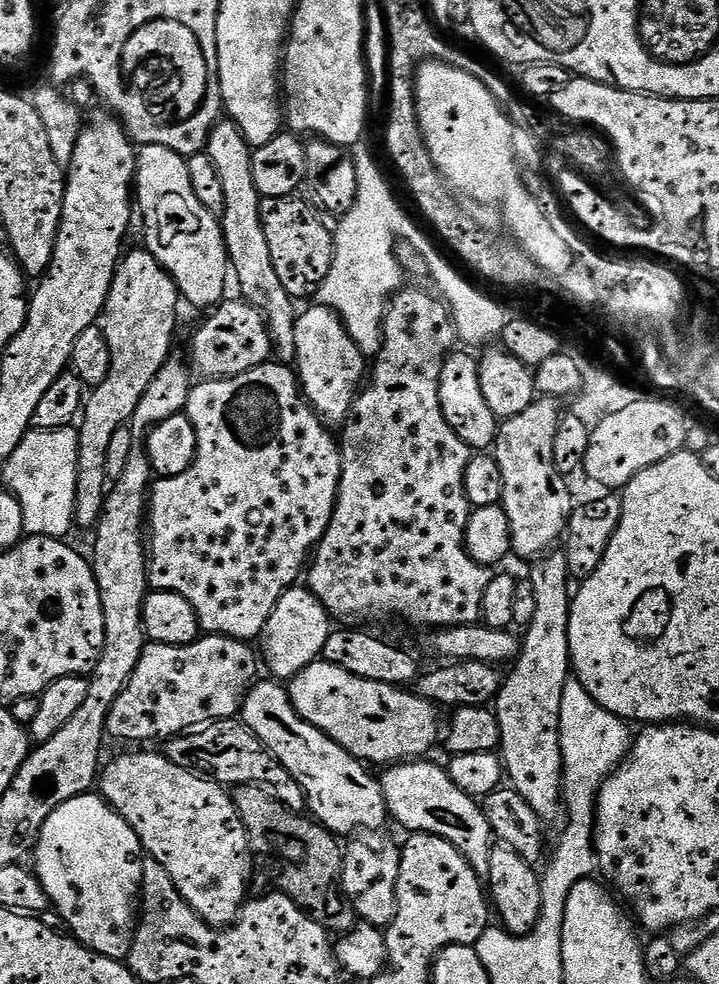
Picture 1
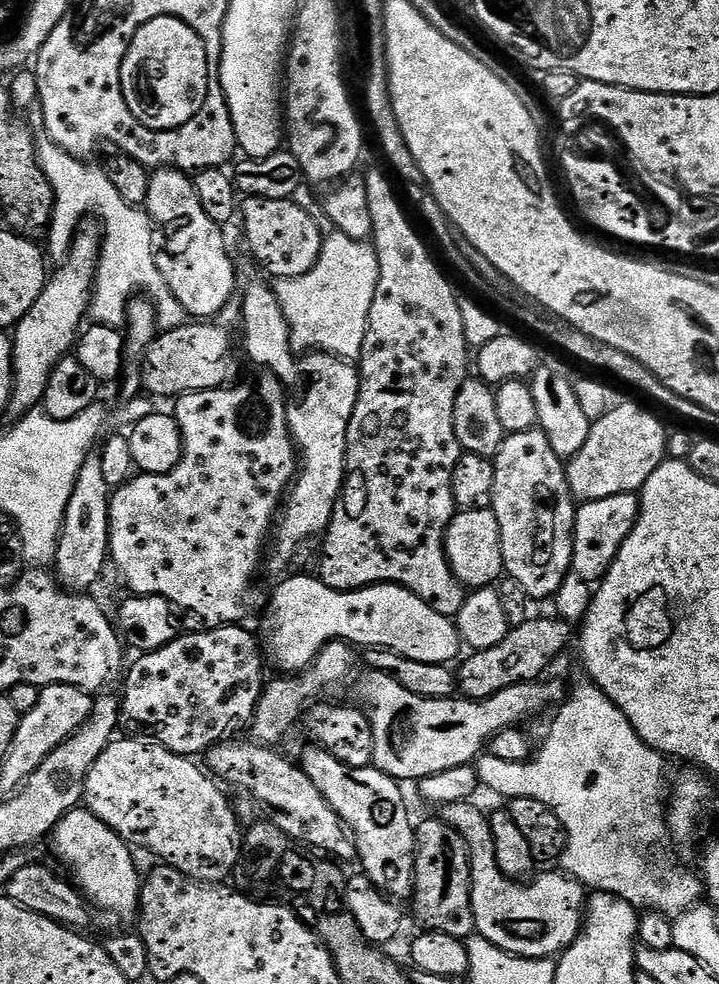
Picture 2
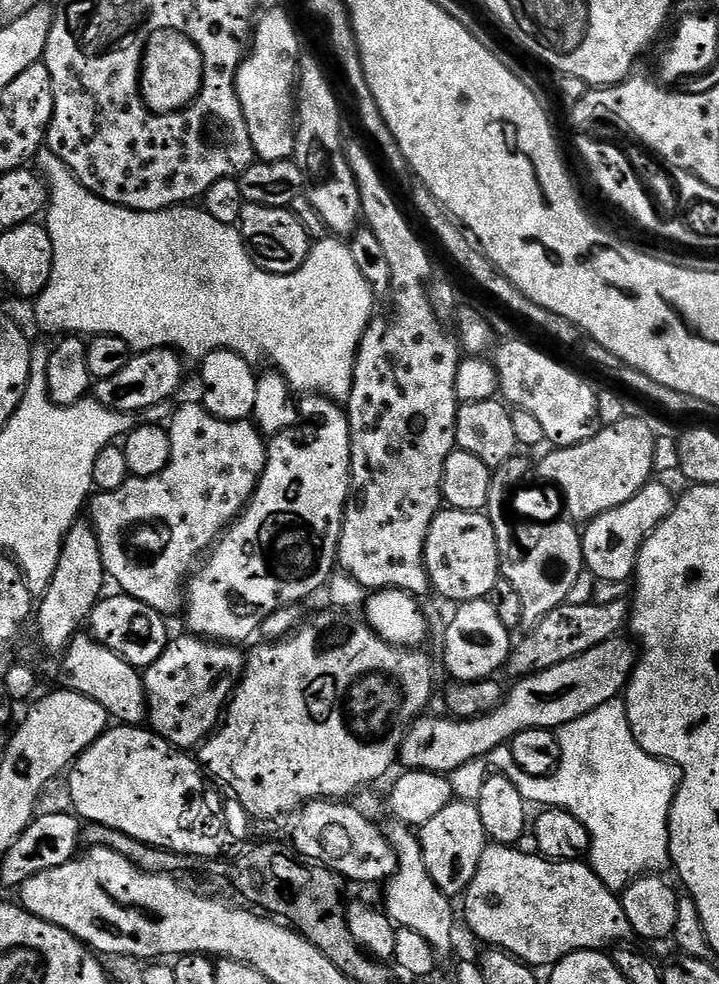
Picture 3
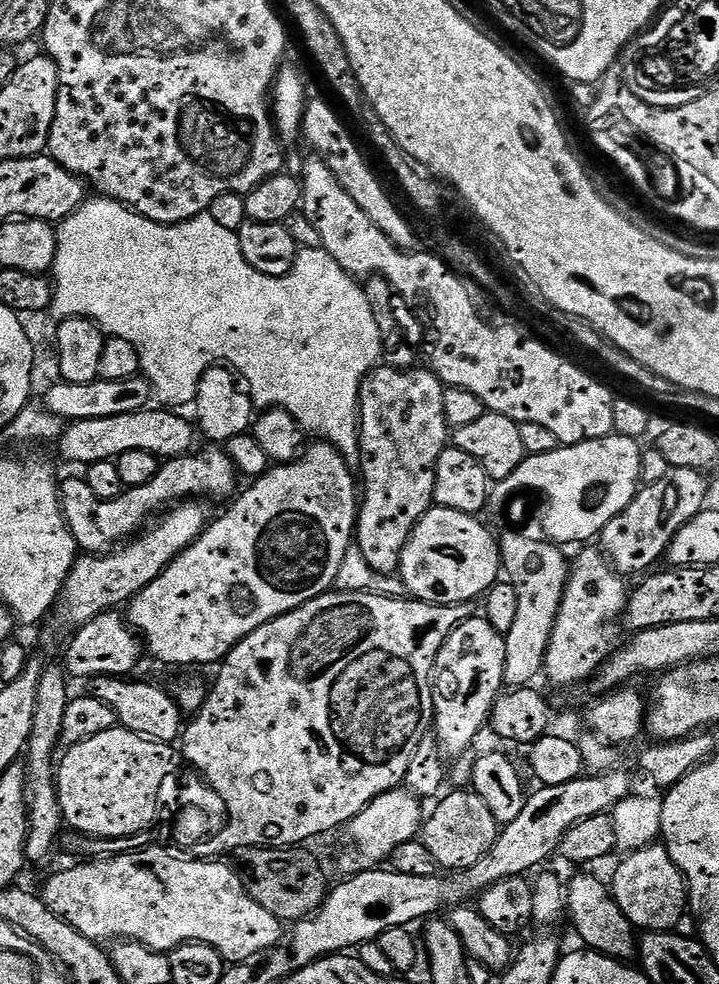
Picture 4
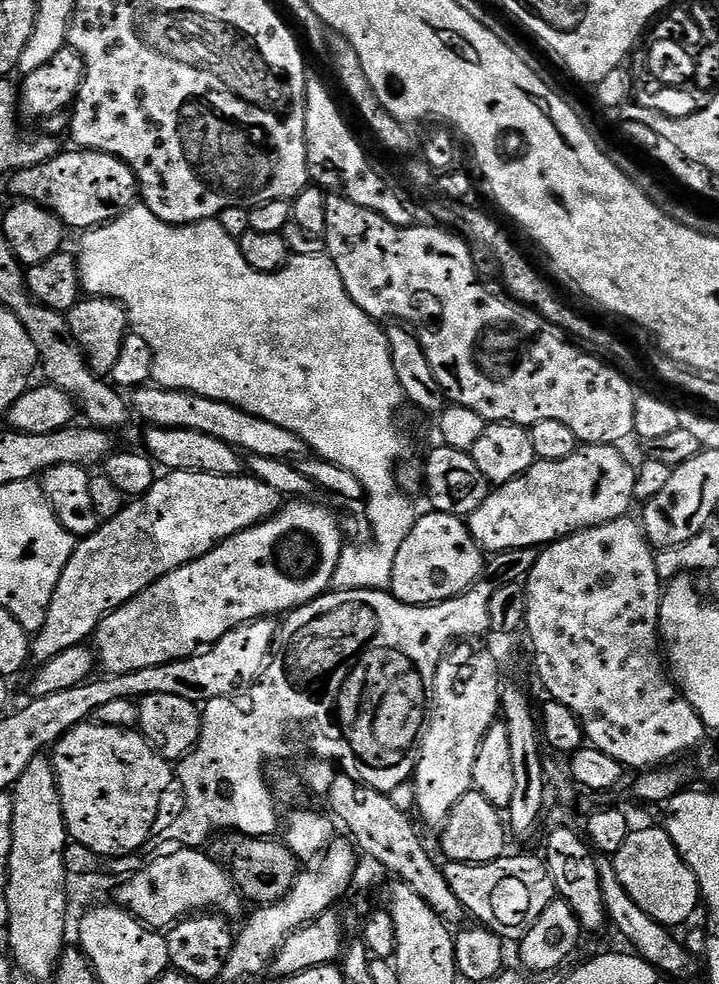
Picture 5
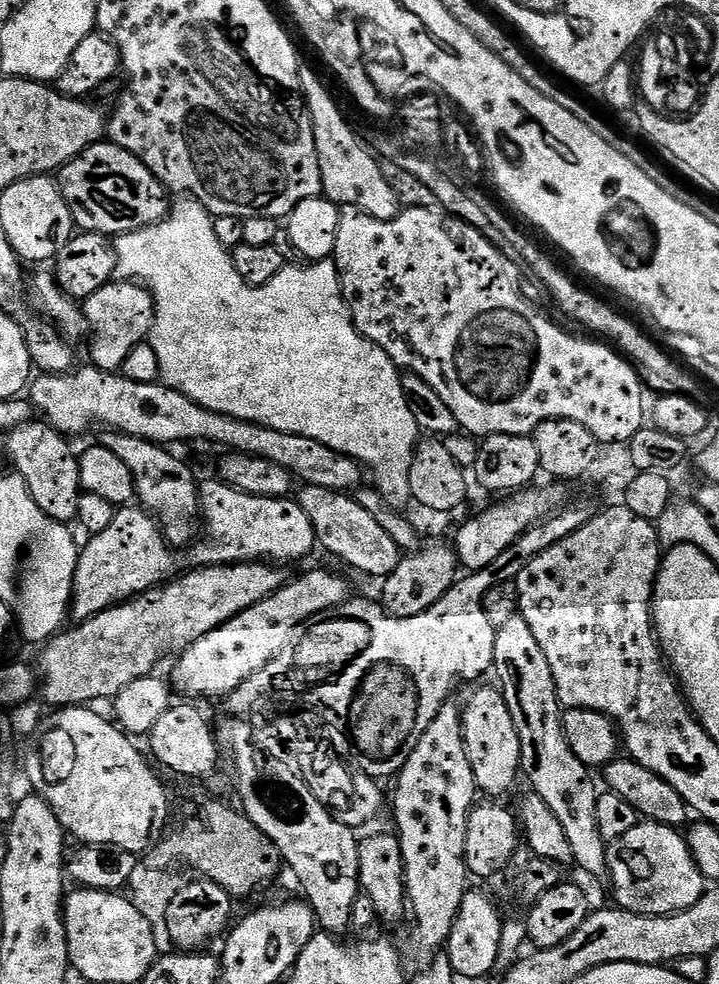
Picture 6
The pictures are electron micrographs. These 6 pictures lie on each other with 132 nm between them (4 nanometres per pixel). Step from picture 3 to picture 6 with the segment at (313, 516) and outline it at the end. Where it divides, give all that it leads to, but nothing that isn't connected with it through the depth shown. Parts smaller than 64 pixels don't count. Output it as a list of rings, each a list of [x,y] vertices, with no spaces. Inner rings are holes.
[[[237,562],[231,566],[200,566],[196,572],[188,572],[184,577],[173,579],[163,586],[157,586],[139,596],[117,603],[115,606],[92,616],[89,620],[77,623],[76,628],[69,627],[52,637],[43,645],[44,653],[40,656],[38,672],[42,677],[38,692],[53,709],[88,706],[91,700],[115,698],[130,682],[143,676],[151,676],[157,671],[156,663],[175,657],[185,652],[198,638],[210,634],[242,610],[262,602],[274,594],[286,582],[286,576],[279,572],[279,567],[268,562]]]

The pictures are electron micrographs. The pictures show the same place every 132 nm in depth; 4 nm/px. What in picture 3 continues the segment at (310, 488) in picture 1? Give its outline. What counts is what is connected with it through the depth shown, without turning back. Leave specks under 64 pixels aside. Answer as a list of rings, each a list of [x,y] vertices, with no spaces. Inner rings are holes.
[[[200,402],[177,407],[167,430],[170,462],[166,470],[157,476],[129,478],[116,492],[96,492],[90,500],[90,523],[96,529],[104,570],[111,583],[113,580],[123,595],[138,598],[138,602],[146,602],[146,606],[154,606],[154,610],[172,618],[186,603],[186,581],[198,561],[248,507],[268,461],[268,445],[255,423],[219,420]]]

